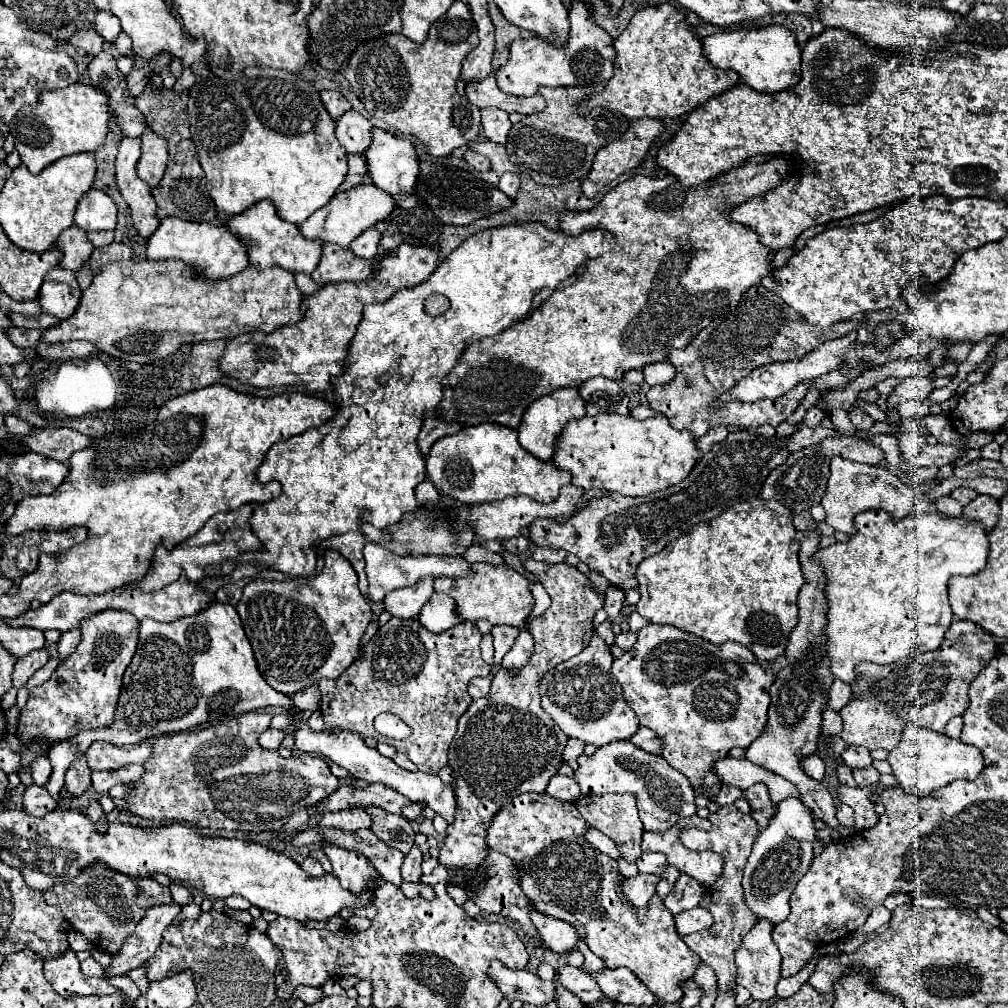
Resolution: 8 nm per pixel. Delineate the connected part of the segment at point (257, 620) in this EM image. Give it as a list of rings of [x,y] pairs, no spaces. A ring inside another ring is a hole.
[[[332,548],[326,550],[324,554],[328,554],[324,570],[312,578],[310,586],[302,580],[282,580],[282,582],[252,580],[246,584],[244,594],[236,606],[246,636],[252,644],[260,674],[274,690],[282,694],[292,696],[298,690],[310,686],[312,680],[320,678],[336,680],[356,660],[360,652],[362,634],[372,620],[370,604],[358,590],[358,574],[354,572],[352,564]]]

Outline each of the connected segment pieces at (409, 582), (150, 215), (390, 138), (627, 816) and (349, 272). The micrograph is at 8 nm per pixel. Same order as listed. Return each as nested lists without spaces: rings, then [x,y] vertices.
[[[366,544],[364,554],[366,554],[366,574],[368,574],[368,582],[370,582],[368,596],[374,602],[382,602],[388,592],[406,588],[406,586],[414,586],[416,582],[420,582],[426,576],[464,578],[464,576],[474,574],[472,566],[462,556],[398,556],[398,554],[390,552],[386,546],[378,546],[378,544]]]
[[[124,136],[116,158],[116,180],[122,198],[128,202],[132,210],[134,226],[140,230],[144,238],[148,238],[158,228],[160,220],[156,216],[156,202],[152,198],[150,186],[136,174],[140,152],[142,152],[142,138]]]
[[[372,128],[372,144],[364,152],[368,174],[372,178],[372,184],[380,190],[384,190],[390,196],[398,194],[412,194],[412,188],[416,186],[416,172],[418,172],[418,156],[414,152],[414,146],[406,138],[398,138],[394,134],[388,134],[380,128]]]
[[[604,794],[604,796],[580,796],[576,802],[578,812],[586,818],[586,822],[592,828],[598,828],[600,832],[604,832],[606,836],[610,836],[616,846],[620,848],[620,854],[626,862],[638,862],[638,858],[642,856],[640,850],[640,838],[642,838],[642,824],[638,818],[638,810],[636,810],[636,800],[634,796],[628,794]]]
[[[334,244],[322,246],[322,260],[312,272],[316,284],[338,284],[338,282],[362,282],[372,274],[372,260],[356,260],[348,248],[336,248]]]

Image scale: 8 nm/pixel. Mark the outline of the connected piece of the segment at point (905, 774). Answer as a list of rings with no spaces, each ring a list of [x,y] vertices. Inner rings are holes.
[[[908,724],[902,732],[900,744],[890,750],[888,762],[892,766],[892,772],[898,780],[898,784],[916,796],[928,796],[940,786],[946,786],[948,782],[954,782],[958,778],[974,780],[984,766],[982,754],[976,746],[966,746],[960,740],[954,740],[946,734],[936,734],[932,730]]]

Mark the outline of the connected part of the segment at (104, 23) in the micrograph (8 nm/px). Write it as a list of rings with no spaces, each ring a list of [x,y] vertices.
[[[100,10],[96,14],[96,22],[94,22],[94,30],[106,40],[106,42],[114,42],[120,34],[120,20],[116,16],[112,16],[112,12]]]

